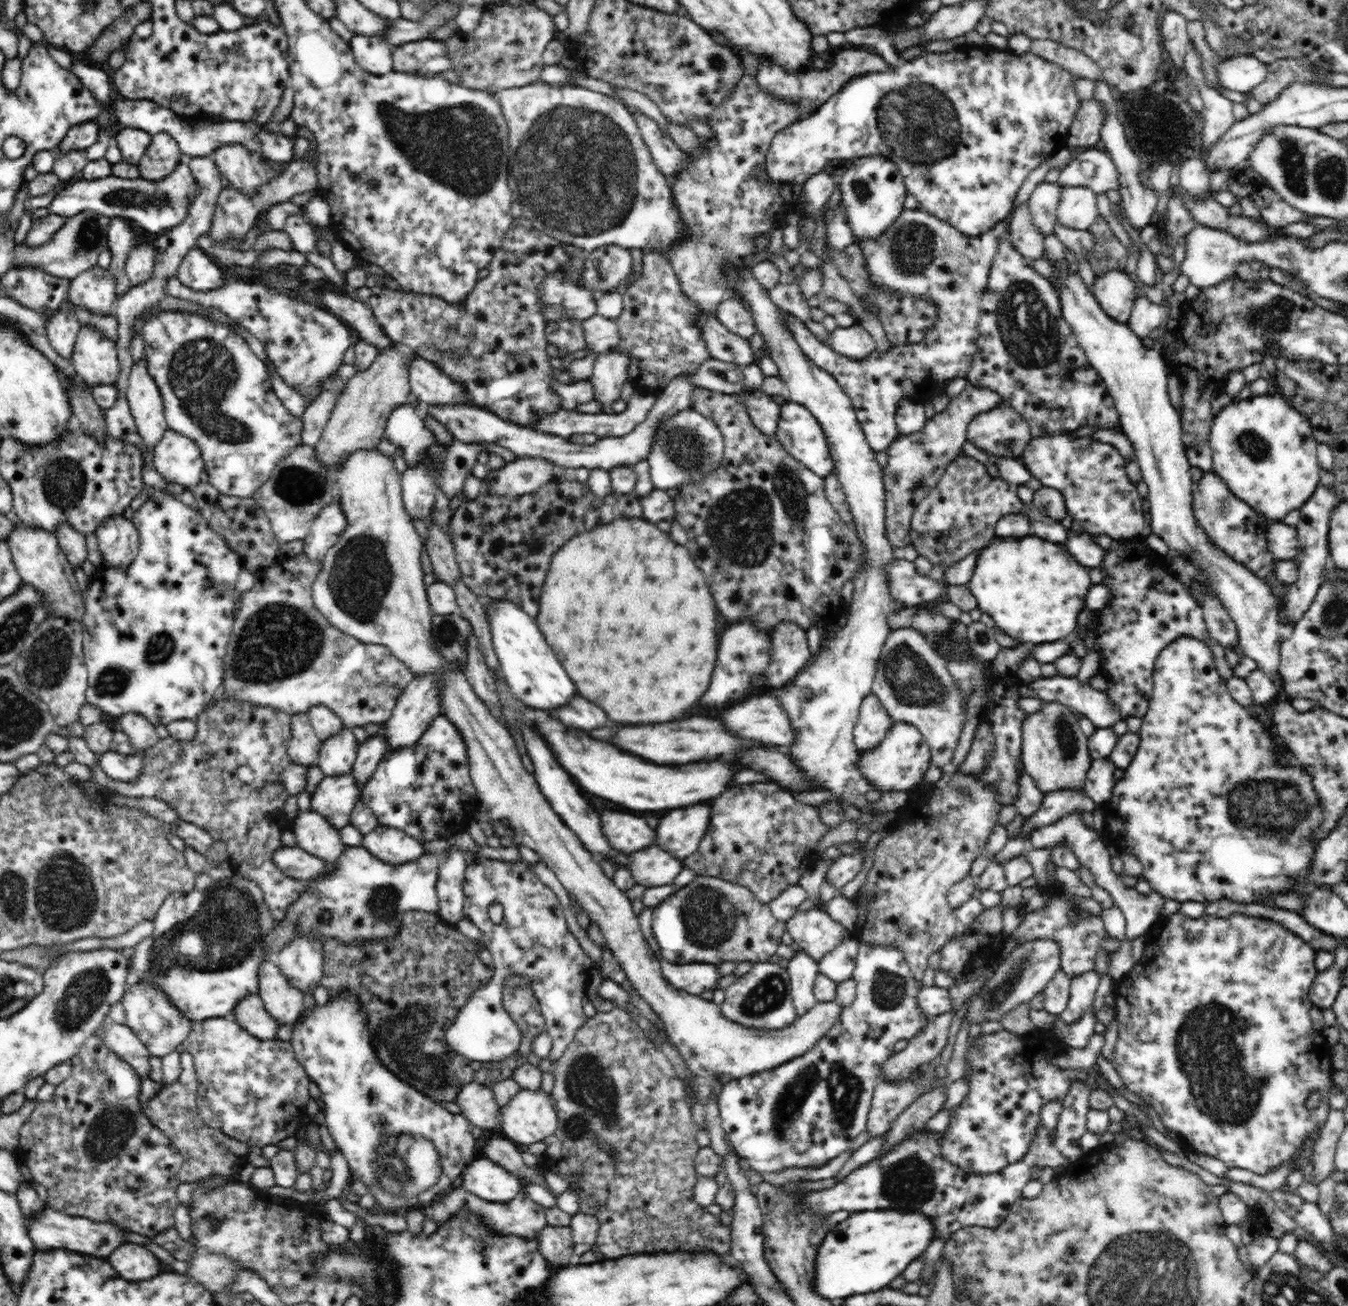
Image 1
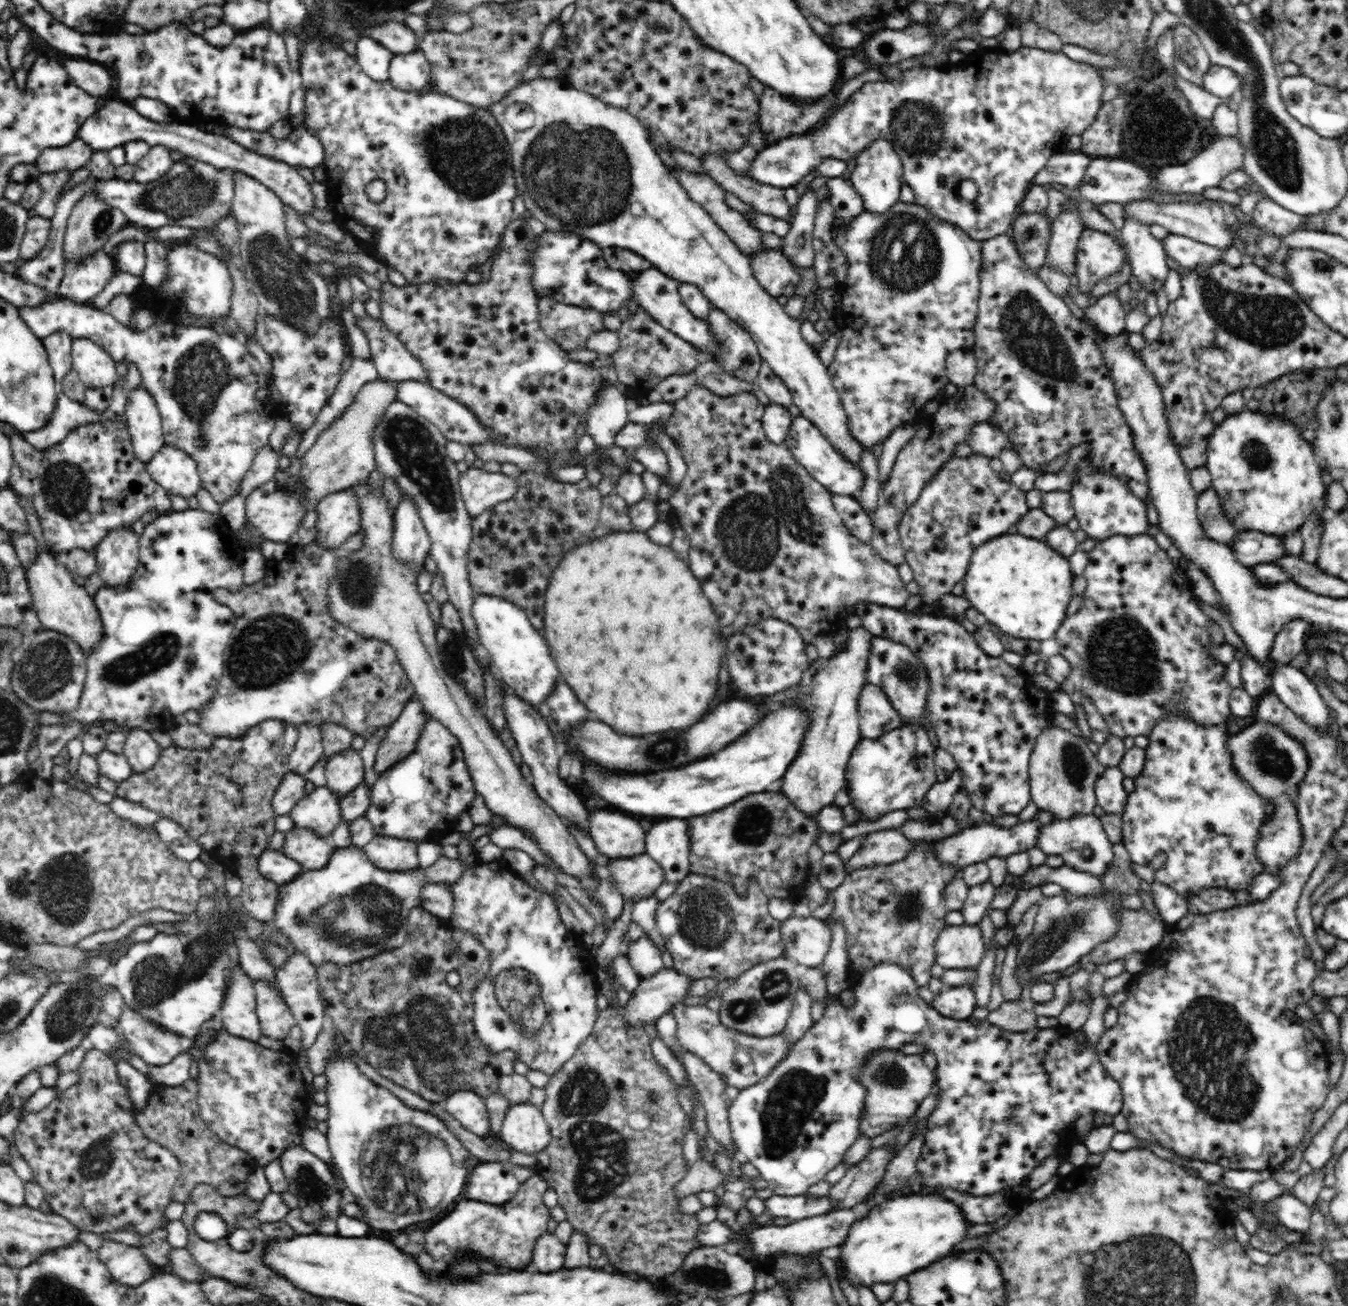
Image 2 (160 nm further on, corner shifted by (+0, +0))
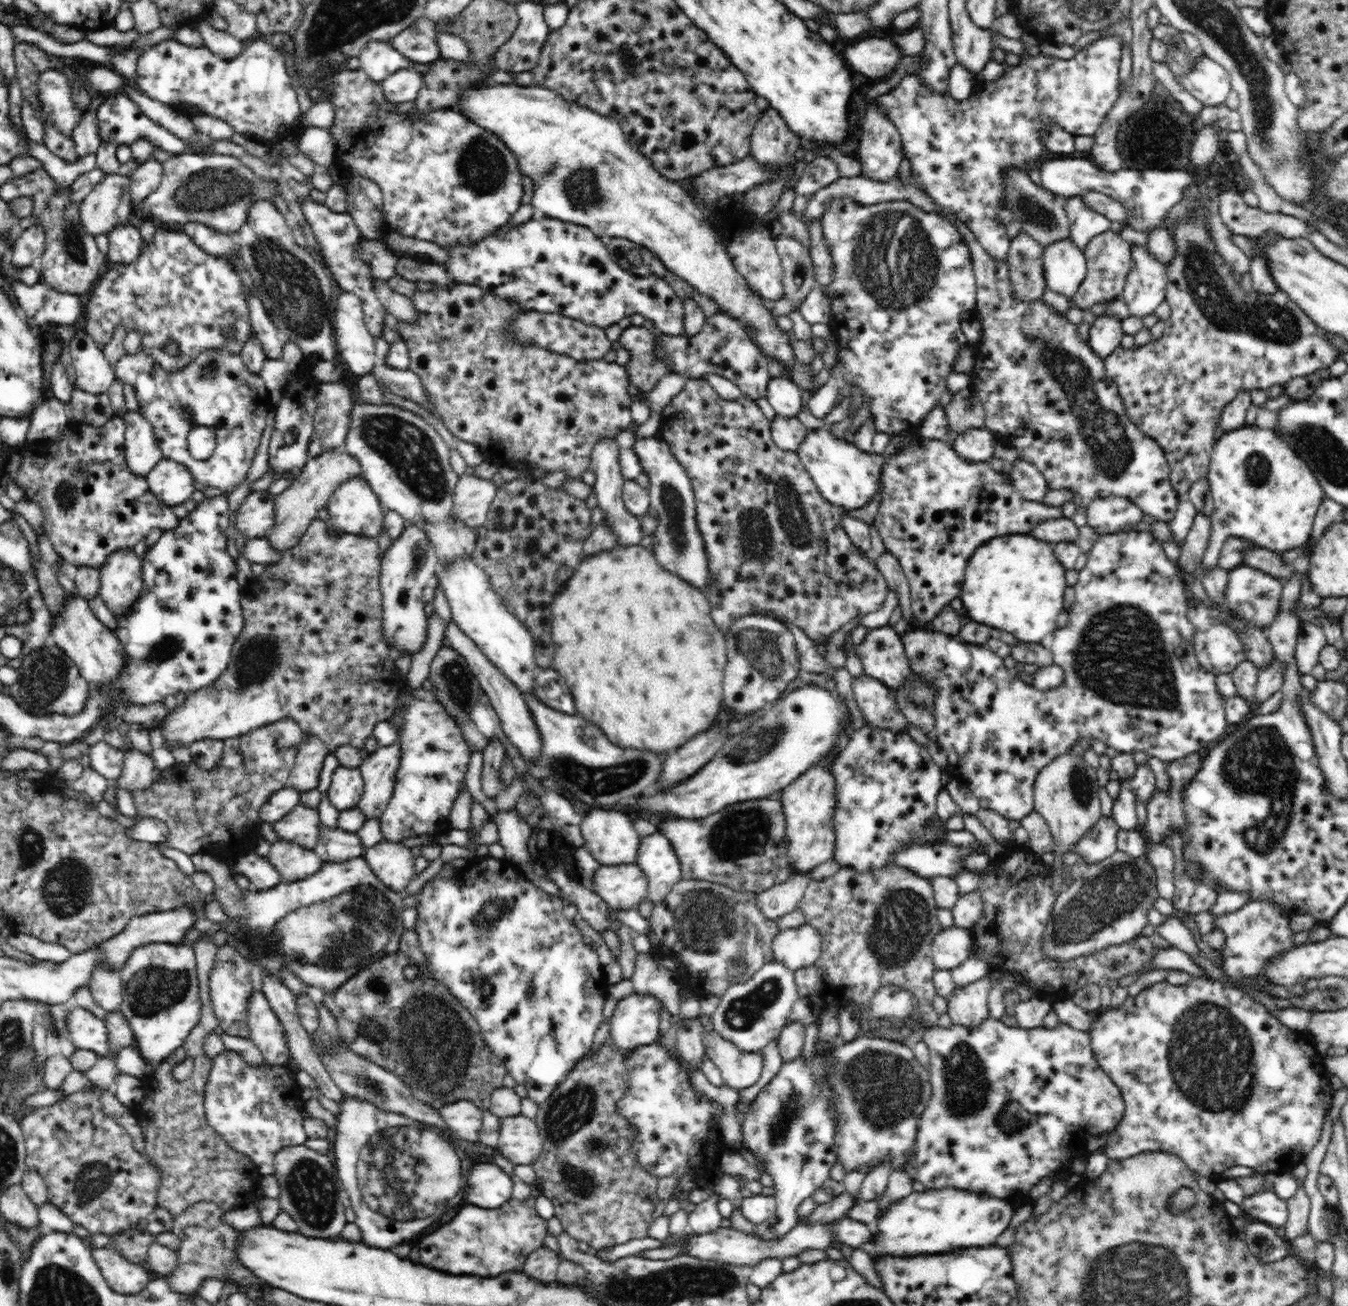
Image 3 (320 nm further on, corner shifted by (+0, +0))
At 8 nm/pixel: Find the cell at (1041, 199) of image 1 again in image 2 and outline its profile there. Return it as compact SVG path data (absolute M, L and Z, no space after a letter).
M1044 211L1018 213L1009 235L1025 266L1038 273L1045 264L1051 237L1051 224L1044 217Z

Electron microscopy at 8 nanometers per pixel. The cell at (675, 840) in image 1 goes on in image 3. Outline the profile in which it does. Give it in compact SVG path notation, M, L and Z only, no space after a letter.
M659 830L641 838L635 863L647 876L645 900L652 904L662 902L671 888L681 880L680 861L670 841Z

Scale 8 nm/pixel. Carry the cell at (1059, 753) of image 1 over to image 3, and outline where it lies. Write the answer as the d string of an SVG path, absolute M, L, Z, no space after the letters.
M1071 750L1066 754L1062 754L1062 756L1056 756L1036 776L1036 780L1034 780L1034 811L1041 814L1046 821L1054 839L1054 854L1058 858L1060 858L1060 854L1070 852L1070 848L1074 848L1078 844L1078 840L1103 816L1098 790L1096 769L1089 765L1080 755L1071 753Z

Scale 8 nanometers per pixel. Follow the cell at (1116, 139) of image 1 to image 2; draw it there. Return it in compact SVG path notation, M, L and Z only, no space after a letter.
M1133 218L1125 219L1121 234L1126 243L1126 261L1131 274L1136 276L1146 292L1156 294L1170 272L1163 243L1150 233L1148 225Z

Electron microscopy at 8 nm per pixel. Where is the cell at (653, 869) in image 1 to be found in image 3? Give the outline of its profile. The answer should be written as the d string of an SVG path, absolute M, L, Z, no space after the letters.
M635 862L600 865L593 876L593 890L611 911L637 908L645 900L647 888L647 876Z

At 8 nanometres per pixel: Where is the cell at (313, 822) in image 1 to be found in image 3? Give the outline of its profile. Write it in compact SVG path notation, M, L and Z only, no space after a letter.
M287 840L272 843L267 859L279 872L282 882L304 880L318 872L324 864L313 849L304 848Z

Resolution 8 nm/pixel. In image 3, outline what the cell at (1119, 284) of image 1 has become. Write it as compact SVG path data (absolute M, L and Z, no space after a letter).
M1104 313L1091 325L1088 343L1091 349L1104 359L1121 346L1123 336L1121 321Z

